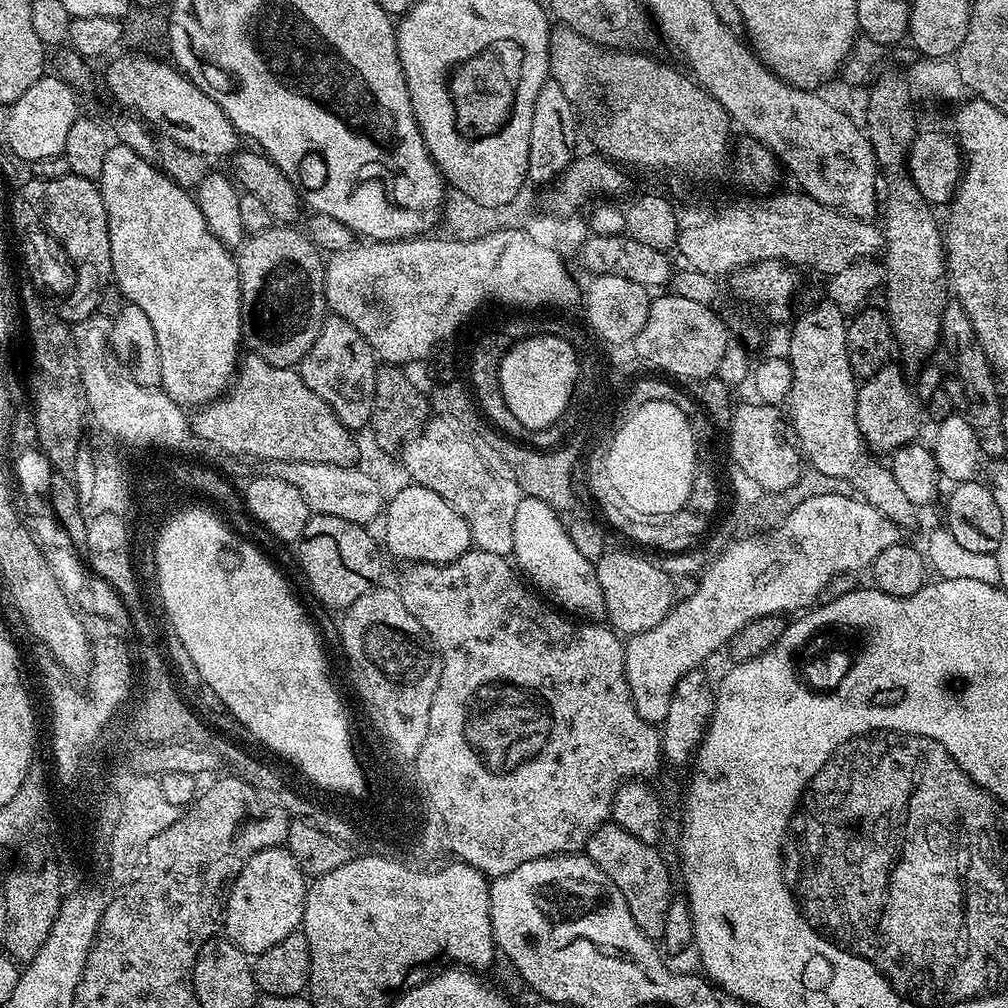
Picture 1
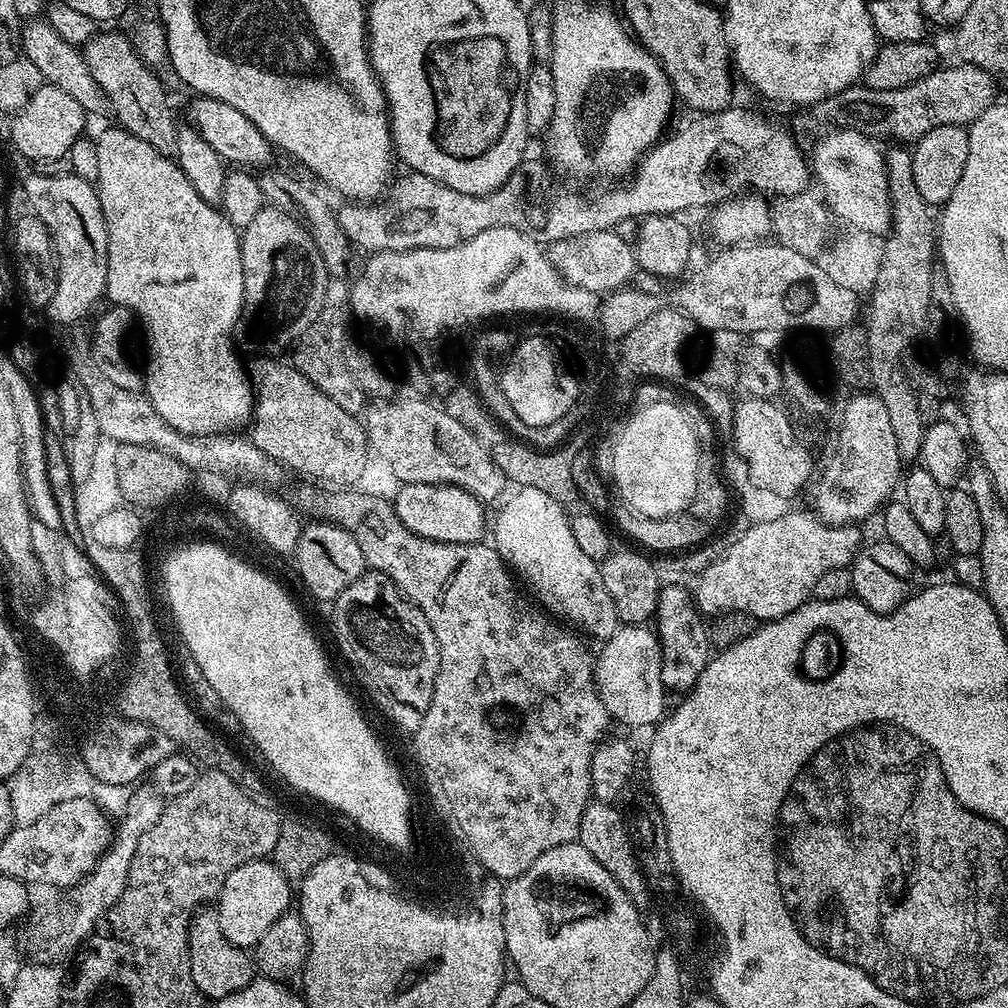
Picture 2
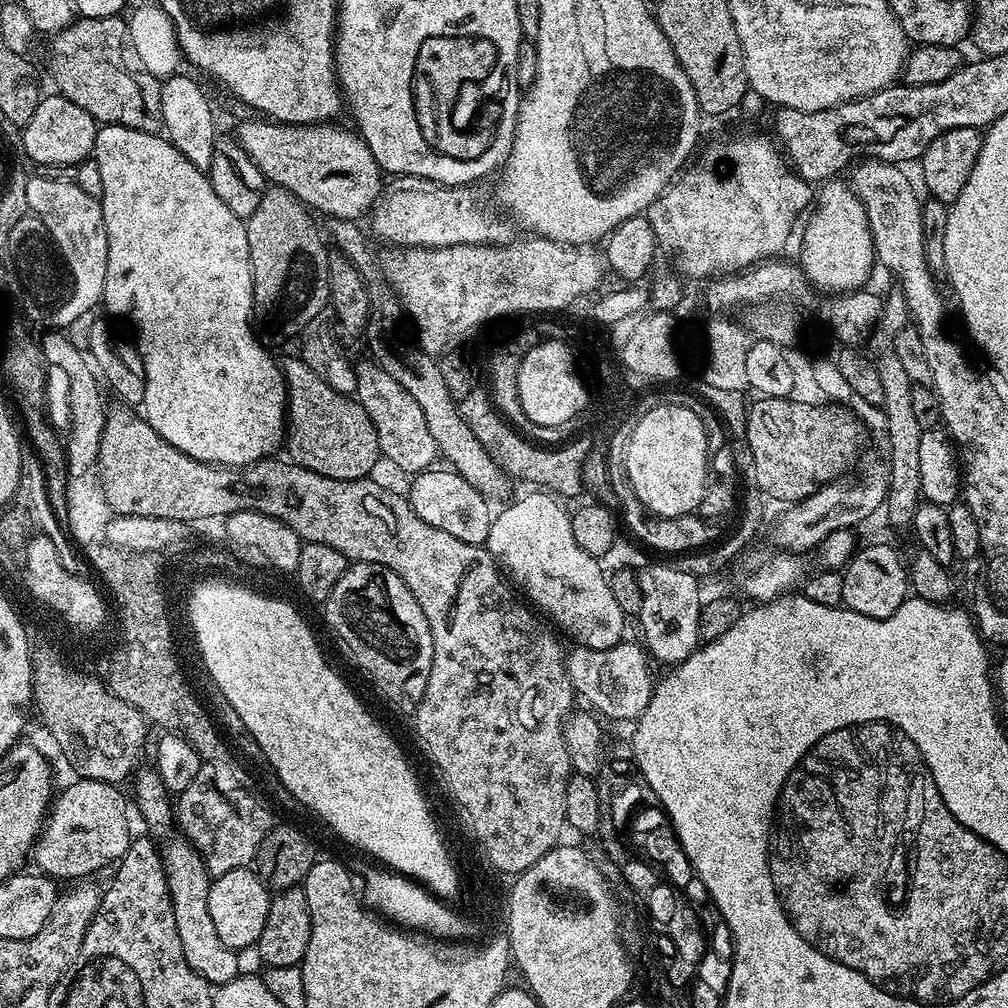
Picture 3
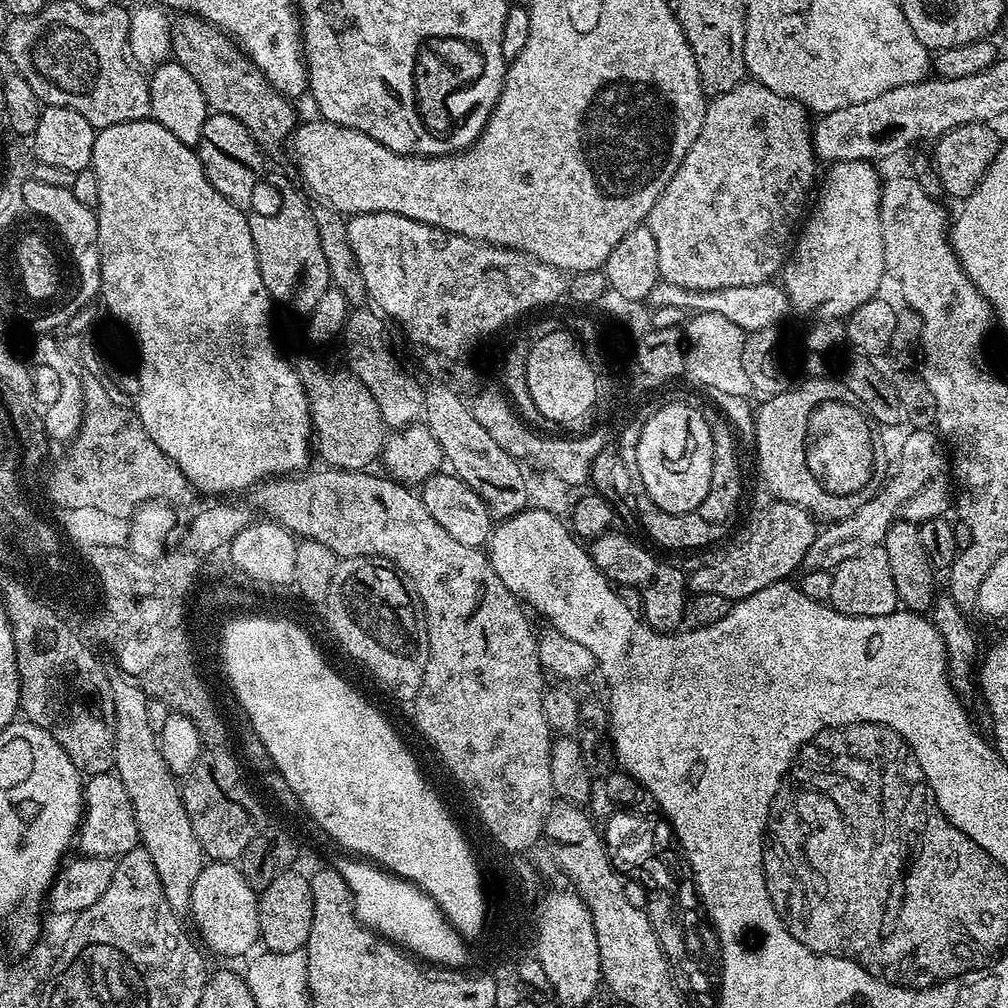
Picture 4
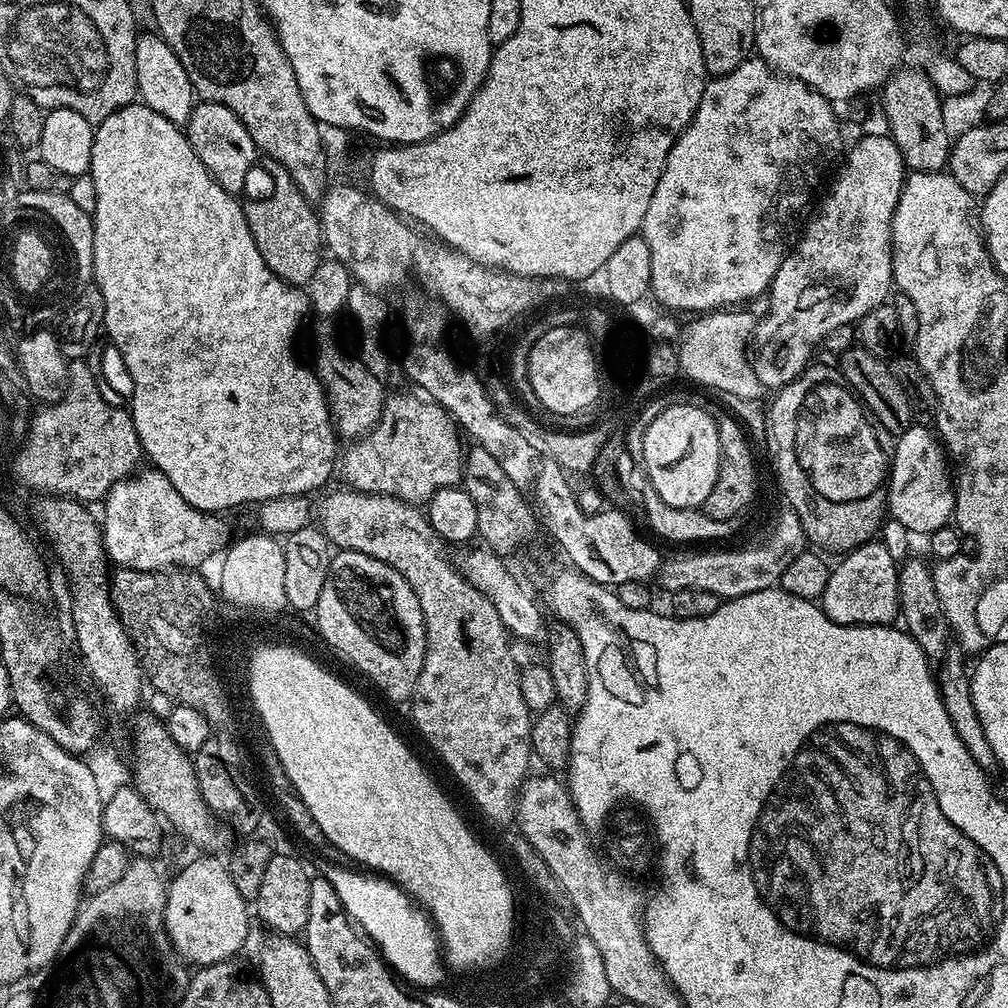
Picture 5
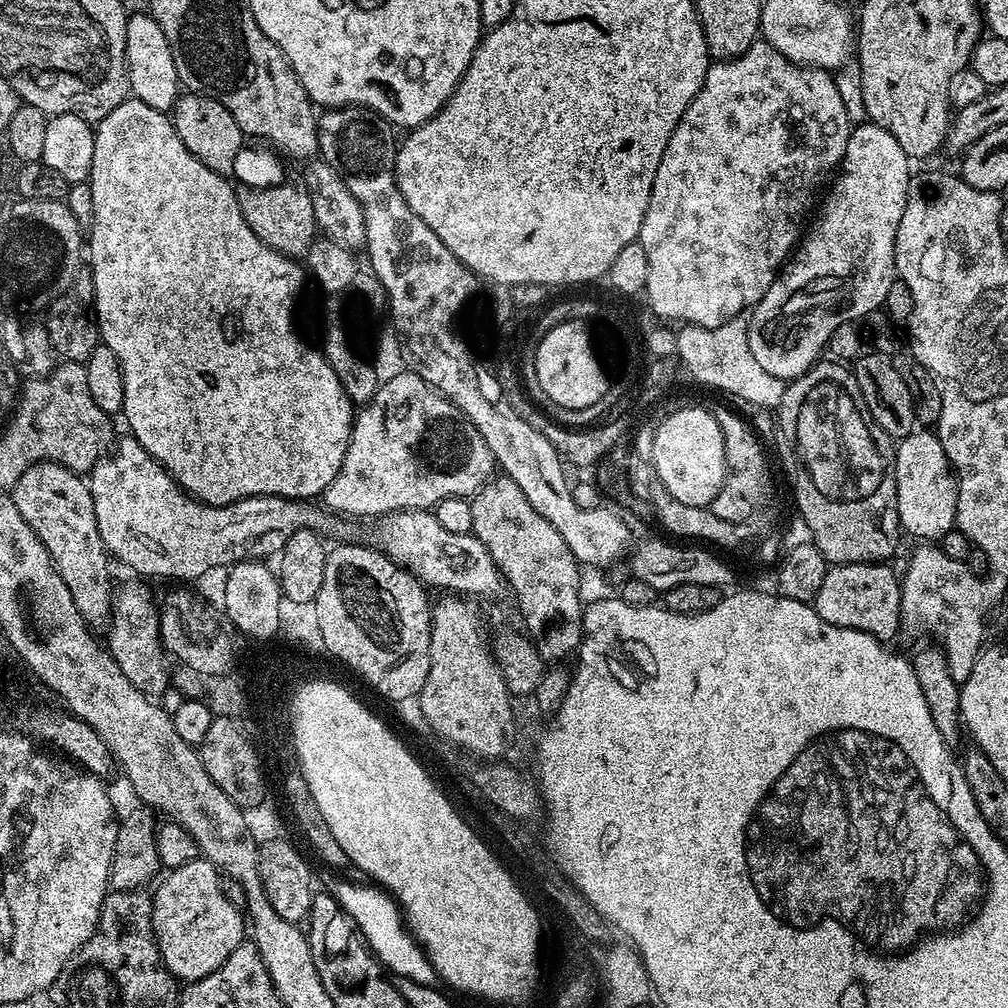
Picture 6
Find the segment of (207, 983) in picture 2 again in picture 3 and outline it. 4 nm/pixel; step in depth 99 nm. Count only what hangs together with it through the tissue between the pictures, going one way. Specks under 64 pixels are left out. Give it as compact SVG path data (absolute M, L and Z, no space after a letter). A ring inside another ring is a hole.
M148 770L148 772L140 772L137 771L134 776L134 781L136 780L136 804L134 800L134 808L140 811L140 816L144 819L144 824L148 827L147 835L151 837L153 841L158 845L158 851L160 854L160 861L162 862L162 866L164 867L164 873L166 874L166 882L168 883L168 893L170 894L170 898L172 899L172 905L174 906L174 926L178 926L178 938L182 941L182 954L186 958L186 962L189 964L190 967L199 974L206 983L211 984L213 986L219 986L224 983L230 982L236 976L240 975L242 972L242 967L240 967L240 960L238 957L237 949L231 948L230 946L226 946L226 942L222 942L222 938L218 938L218 930L214 926L214 921L210 918L210 904L208 902L208 886L210 883L210 873L208 868L204 864L204 860L199 856L196 852L196 848L190 841L182 835L177 828L177 825L174 823L174 800L173 797L170 795L168 787L164 785L162 782L162 778L159 776L157 772L154 770Z

